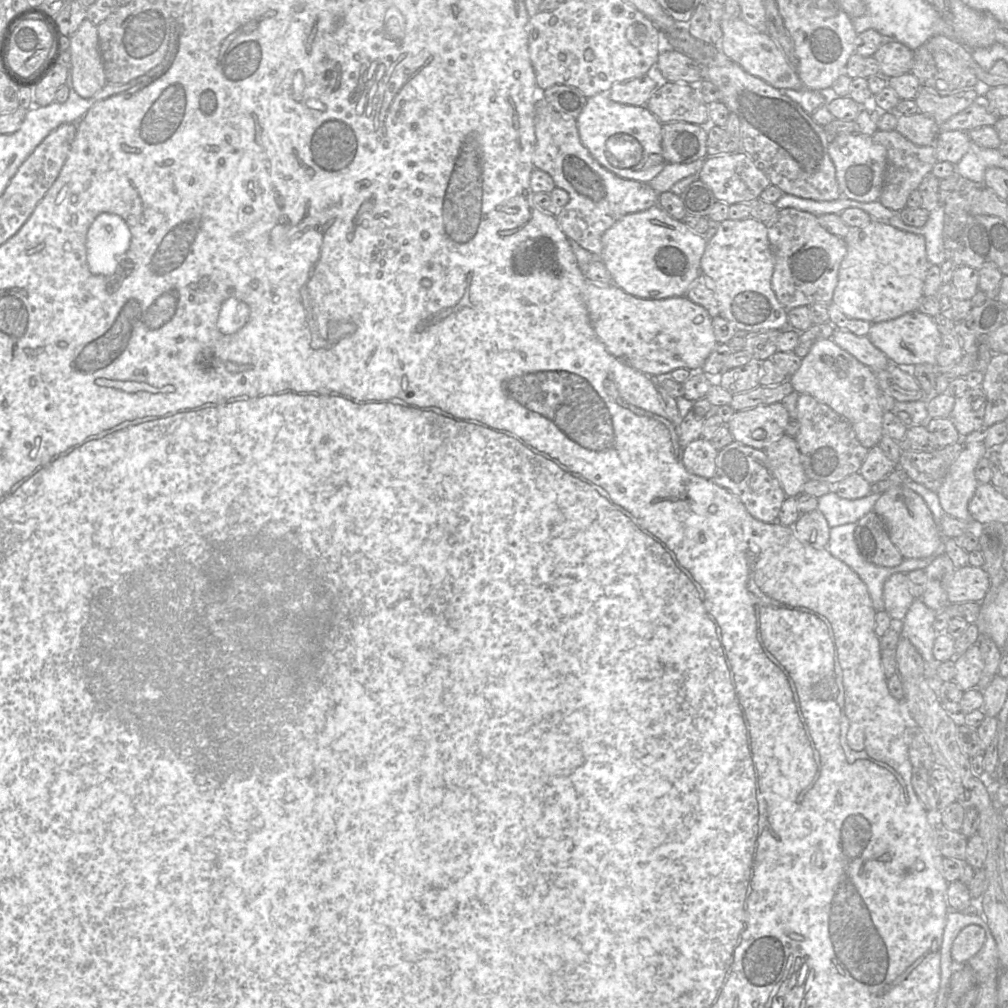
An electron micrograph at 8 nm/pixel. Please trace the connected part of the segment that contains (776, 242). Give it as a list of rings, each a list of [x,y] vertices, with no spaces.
[[[795,208],[777,210],[764,224],[774,259],[772,288],[784,309],[788,312],[799,306],[831,303],[839,268],[847,253],[845,240],[823,228],[818,216]]]

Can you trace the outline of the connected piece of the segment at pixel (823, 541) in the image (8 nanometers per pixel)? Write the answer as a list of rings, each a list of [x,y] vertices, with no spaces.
[[[817,509],[801,514],[793,525],[796,537],[815,549],[827,549],[830,527],[826,518]]]

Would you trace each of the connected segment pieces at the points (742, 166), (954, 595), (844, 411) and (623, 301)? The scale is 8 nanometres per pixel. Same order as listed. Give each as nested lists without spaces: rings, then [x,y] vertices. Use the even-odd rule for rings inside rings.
[[[740,150],[706,157],[699,172],[699,179],[712,190],[717,201],[728,205],[756,200],[771,185],[764,172],[754,164],[748,155]]]
[[[966,565],[957,568],[948,586],[948,602],[981,603],[990,587],[988,573],[982,567]]]
[[[832,339],[816,341],[808,354],[801,359],[799,369],[787,380],[798,394],[814,397],[848,420],[862,446],[870,449],[879,444],[883,435],[884,411],[878,403],[879,386],[875,373]]]
[[[586,281],[586,307],[590,323],[606,349],[617,359],[653,378],[668,377],[675,369],[699,371],[717,345],[712,317],[686,296],[644,299],[626,293],[616,285],[599,286]]]

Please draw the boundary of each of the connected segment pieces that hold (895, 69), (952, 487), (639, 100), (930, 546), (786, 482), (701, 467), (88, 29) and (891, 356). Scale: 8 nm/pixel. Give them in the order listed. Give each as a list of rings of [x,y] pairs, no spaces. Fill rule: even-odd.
[[[900,42],[882,44],[873,57],[879,64],[885,78],[901,76],[911,71],[914,52]]]
[[[984,443],[965,444],[937,491],[944,513],[966,522],[970,528],[983,525],[973,522],[967,507],[979,484],[975,477],[976,465],[988,451]]]
[[[645,74],[638,78],[614,84],[607,95],[617,103],[646,106],[657,87],[657,83]]]
[[[904,485],[883,492],[875,502],[873,511],[883,521],[892,543],[904,559],[925,558],[938,548],[941,537],[931,511],[922,497]]]
[[[784,434],[764,452],[786,497],[796,498],[800,495],[808,479],[795,439]]]
[[[702,437],[682,447],[682,462],[689,473],[712,480],[716,472],[718,452]]]
[[[84,19],[70,37],[69,52],[76,93],[84,99],[93,97],[108,82],[99,50],[97,25]]]
[[[916,310],[911,311],[895,319],[871,324],[867,336],[871,343],[901,370],[913,368],[917,364],[936,365],[940,350],[940,333],[934,317]]]

